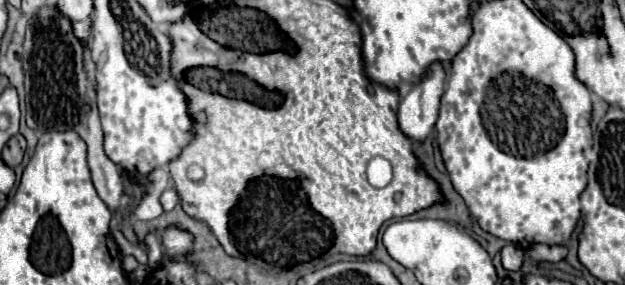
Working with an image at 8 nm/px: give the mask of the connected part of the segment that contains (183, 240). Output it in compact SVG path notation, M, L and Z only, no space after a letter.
M168 227L162 235L162 243L164 243L164 249L170 257L184 259L184 255L192 249L192 235L186 231L178 231L174 227Z

